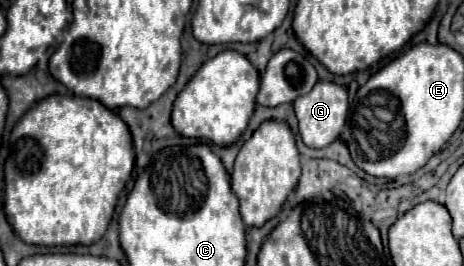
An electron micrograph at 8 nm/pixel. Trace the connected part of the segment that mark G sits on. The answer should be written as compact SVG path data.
M319 81L307 95L295 99L295 115L299 121L299 133L301 139L307 147L325 147L333 143L347 119L347 109L349 109L349 97L347 97L347 87L337 85L337 83L325 83Z

